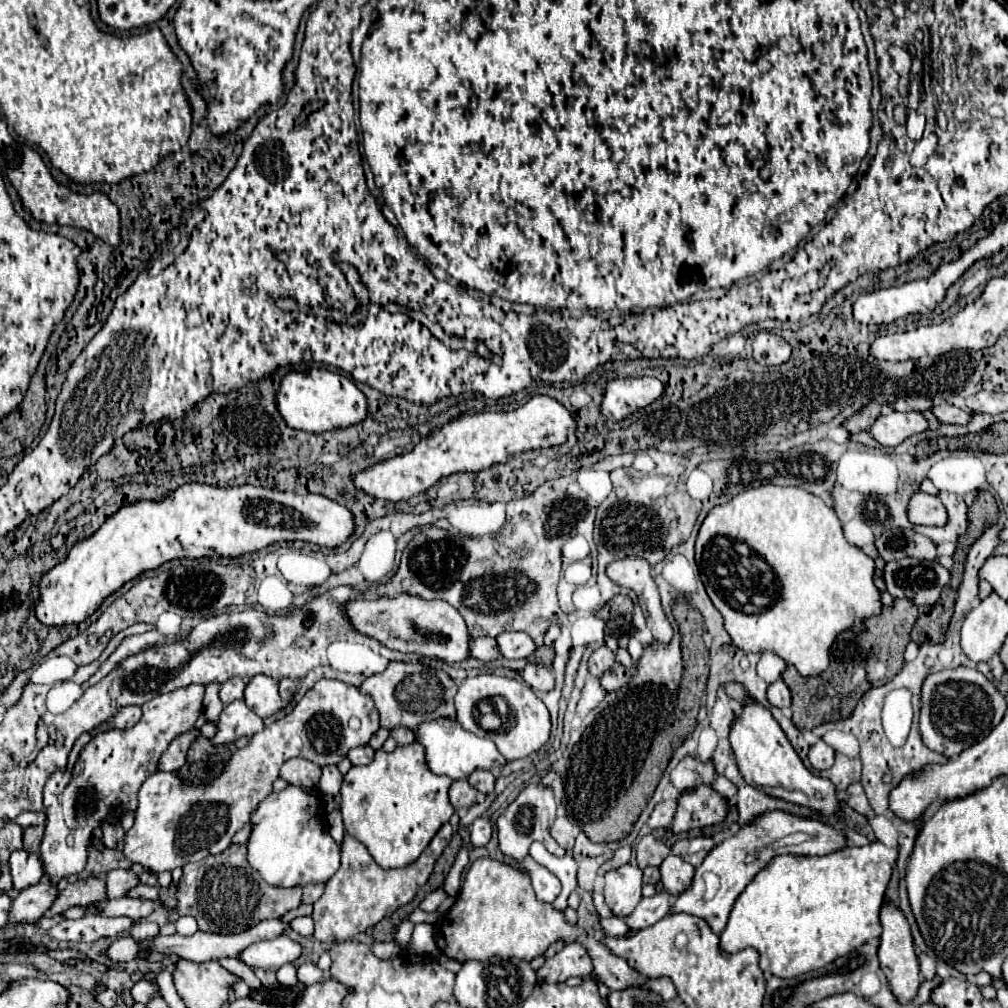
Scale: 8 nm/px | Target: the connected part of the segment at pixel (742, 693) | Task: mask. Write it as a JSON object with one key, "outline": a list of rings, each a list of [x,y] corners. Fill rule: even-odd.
{"outline":[[[727,683],[725,685],[725,693],[733,699],[733,701],[737,701],[739,705],[745,705],[749,699],[747,699],[747,689],[743,689],[743,685],[739,685],[739,683]]]}

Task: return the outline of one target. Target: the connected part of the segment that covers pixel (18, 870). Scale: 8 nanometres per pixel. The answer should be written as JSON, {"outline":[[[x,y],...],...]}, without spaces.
{"outline":[[[25,849],[11,853],[9,869],[11,869],[11,875],[13,875],[13,887],[19,889],[19,891],[39,883],[45,875],[45,865],[43,865],[41,855],[25,851]]]}

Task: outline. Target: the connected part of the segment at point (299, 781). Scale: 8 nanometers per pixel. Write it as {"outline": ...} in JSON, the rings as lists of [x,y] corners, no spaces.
{"outline":[[[289,759],[281,767],[281,779],[285,779],[289,785],[301,785],[301,787],[313,787],[315,781],[319,781],[321,767],[307,761],[307,759]]]}

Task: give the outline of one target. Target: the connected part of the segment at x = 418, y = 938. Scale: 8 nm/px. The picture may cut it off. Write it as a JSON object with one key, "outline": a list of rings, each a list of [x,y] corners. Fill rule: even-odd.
{"outline":[[[415,925],[415,931],[413,931],[413,939],[411,939],[411,949],[417,953],[417,955],[425,955],[425,953],[431,953],[437,949],[435,945],[435,937],[433,937],[433,925]]]}

